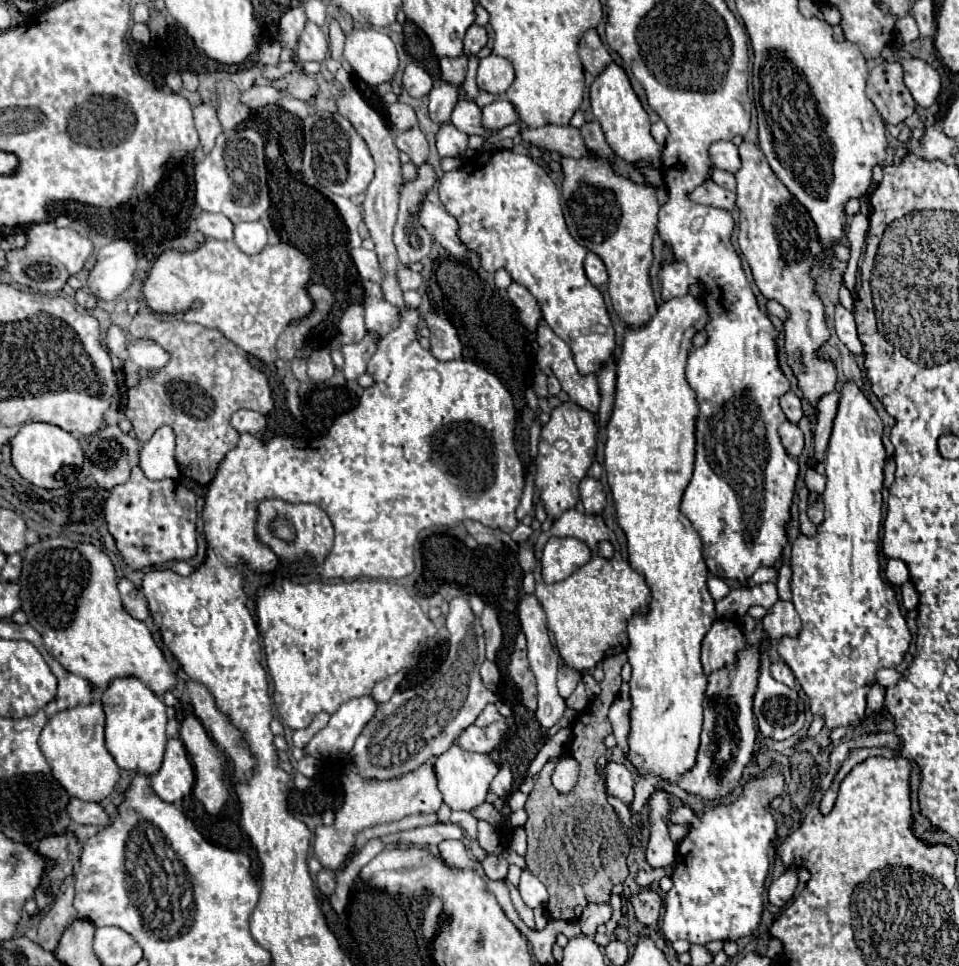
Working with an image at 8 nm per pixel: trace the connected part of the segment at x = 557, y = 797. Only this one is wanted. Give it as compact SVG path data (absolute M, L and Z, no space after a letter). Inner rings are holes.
M615 654L603 660L601 666L605 670L605 678L601 680L601 696L591 702L591 714L581 712L573 724L573 742L569 752L581 766L579 782L573 792L565 796L553 788L551 774L557 762L555 758L539 772L535 788L529 794L529 802L525 804L529 814L525 824L529 838L525 862L529 872L533 872L545 884L551 896L547 904L551 920L579 920L589 902L609 902L611 888L619 882L625 882L627 878L629 838L623 824L619 822L619 816L609 806L603 784L595 770L597 760L607 752L605 738L613 732L607 720L607 712L621 688L621 666L625 662L625 654Z

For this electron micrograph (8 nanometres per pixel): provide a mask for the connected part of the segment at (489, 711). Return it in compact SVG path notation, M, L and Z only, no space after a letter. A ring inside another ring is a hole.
M487 704L487 708L479 714L479 718L475 720L475 724L477 724L477 726L487 726L487 724L495 722L495 718L499 718L497 706L495 706L495 704Z

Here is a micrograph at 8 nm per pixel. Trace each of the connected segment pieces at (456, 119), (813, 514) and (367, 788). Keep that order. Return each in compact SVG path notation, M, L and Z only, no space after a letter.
M459 100L451 114L453 126L465 134L479 134L487 138L491 130L483 130L483 126L479 126L479 110L481 108L473 100Z
M809 492L809 506L807 506L807 516L811 518L811 522L815 526L819 526L823 520L825 520L825 514L823 514L823 500L817 492Z
M435 760L423 762L419 768L413 772L407 772L403 776L391 778L391 780L365 780L359 774L347 770L345 772L345 802L343 808L335 816L335 824L331 826L317 826L315 828L315 842L313 842L313 852L319 858L321 866L331 870L333 874L339 874L339 870L345 864L345 856L351 852L353 842L355 842L355 832L391 822L391 820L401 820L409 814L419 814L419 812L437 812L439 806L443 804L441 792L437 788L437 776L433 770Z

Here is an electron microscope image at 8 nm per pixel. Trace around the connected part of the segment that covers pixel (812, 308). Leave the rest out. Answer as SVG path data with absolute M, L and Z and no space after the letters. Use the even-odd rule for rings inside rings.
M743 142L739 146L739 158L743 162L741 170L735 174L735 178L737 178L735 194L737 194L737 208L739 208L739 248L741 248L741 254L745 256L749 268L751 268L751 274L753 274L753 280L755 280L759 292L767 300L777 300L789 314L783 320L787 362L797 378L797 386L803 392L803 398L811 406L811 422L817 424L817 414L819 414L817 402L821 400L821 396L833 392L835 384L837 384L835 364L823 356L817 356L821 346L829 340L829 330L827 330L827 322L825 322L825 308L823 308L819 294L815 292L815 280L811 278L811 268L813 268L817 256L821 254L823 246L819 242L817 228L815 228L809 212L779 182L779 178L775 178L775 172L767 166L767 160L763 158L763 152L759 150L759 146L755 146L753 142Z

